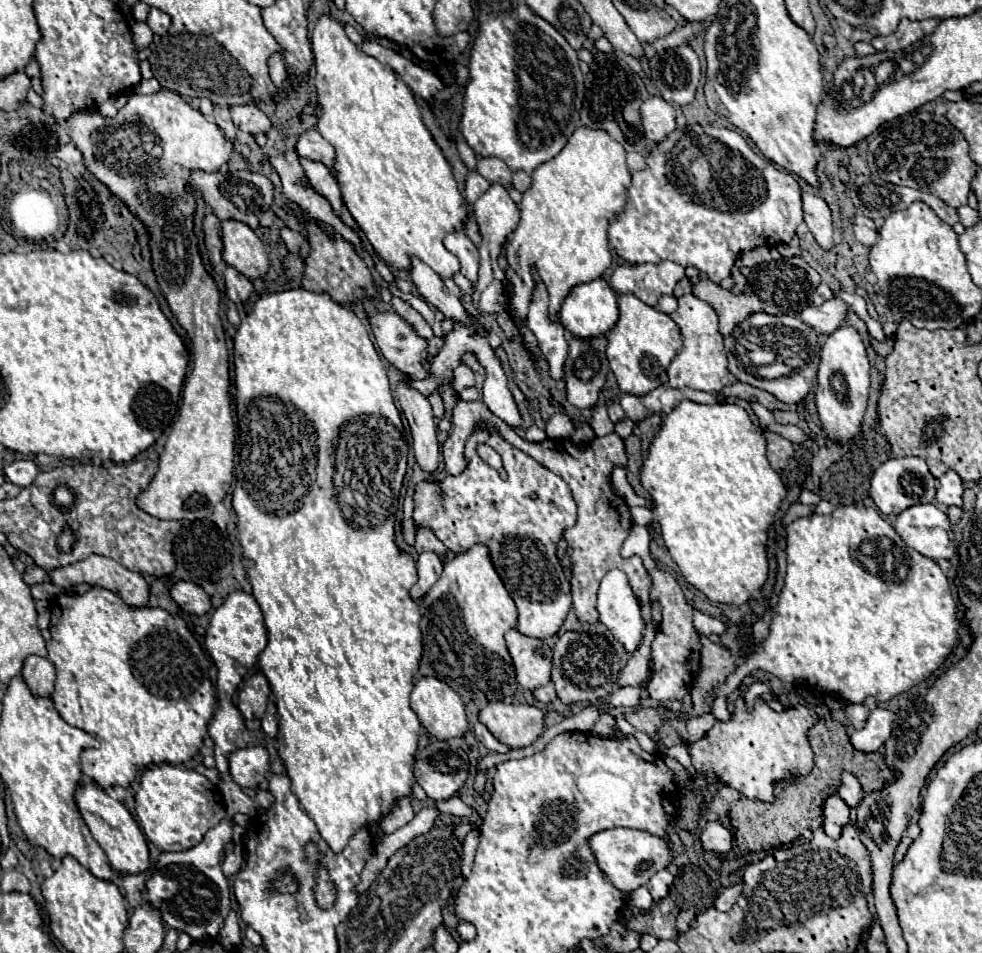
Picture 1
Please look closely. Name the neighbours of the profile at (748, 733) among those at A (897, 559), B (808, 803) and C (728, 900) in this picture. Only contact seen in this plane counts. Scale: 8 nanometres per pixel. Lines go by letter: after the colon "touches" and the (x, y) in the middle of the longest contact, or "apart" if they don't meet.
A: touches (725, 720)
B: touches (789, 776)
C: apart

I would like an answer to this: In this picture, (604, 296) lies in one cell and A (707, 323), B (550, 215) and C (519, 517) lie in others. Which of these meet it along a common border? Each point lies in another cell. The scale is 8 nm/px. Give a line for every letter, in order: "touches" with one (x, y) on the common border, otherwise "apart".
A: apart
B: touches (573, 287)
C: apart

